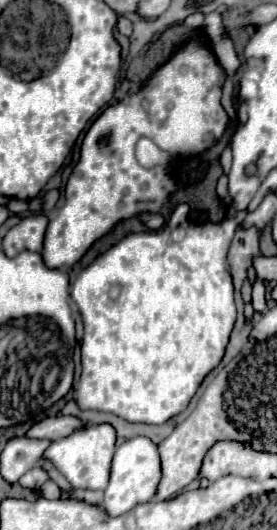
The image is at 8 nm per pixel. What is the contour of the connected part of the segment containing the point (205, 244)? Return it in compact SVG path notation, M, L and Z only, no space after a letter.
M239 212L233 220L223 220L219 224L181 224L177 228L165 226L163 230L149 230L141 233L132 233L125 236L119 244L111 246L105 254L101 254L91 266L87 266L75 280L71 288L71 298L77 304L83 324L85 324L85 336L81 340L81 378L77 388L77 404L81 410L101 410L111 412L127 422L145 422L145 424L165 424L175 414L183 412L191 398L195 396L197 388L201 386L203 378L219 366L223 360L233 324L237 320L237 308L235 308L235 292L233 292L233 280L227 266L227 250L233 240L237 224L245 218L245 212Z

